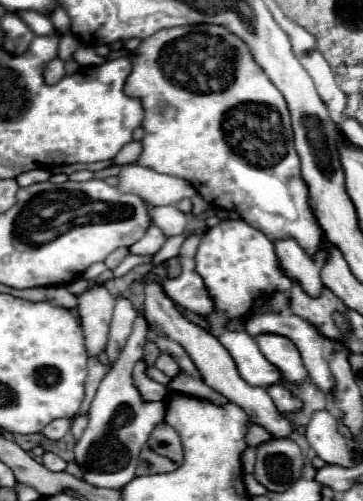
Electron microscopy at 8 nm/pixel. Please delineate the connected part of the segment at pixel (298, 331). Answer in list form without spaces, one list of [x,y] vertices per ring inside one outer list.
[[[283,311],[283,313],[255,313],[255,315],[251,315],[251,317],[247,319],[245,331],[247,331],[251,337],[259,337],[259,335],[263,335],[263,333],[275,333],[275,335],[283,335],[283,337],[291,339],[291,341],[295,343],[295,347],[299,349],[301,357],[305,359],[305,367],[307,367],[307,371],[309,371],[311,381],[313,381],[319,389],[327,391],[329,401],[333,399],[333,397],[331,397],[333,377],[331,377],[329,365],[327,365],[327,359],[325,359],[325,353],[323,353],[323,351],[325,351],[325,349],[323,349],[323,347],[325,347],[325,337],[323,337],[311,323],[303,321],[301,317],[293,315],[291,311]]]

